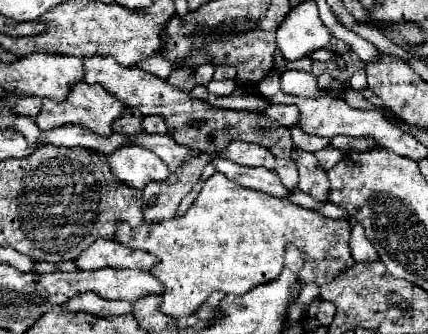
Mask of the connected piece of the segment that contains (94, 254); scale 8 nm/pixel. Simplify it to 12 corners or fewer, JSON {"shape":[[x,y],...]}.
{"shape":[[100,238],[74,262],[80,270],[152,270],[146,250]]}

